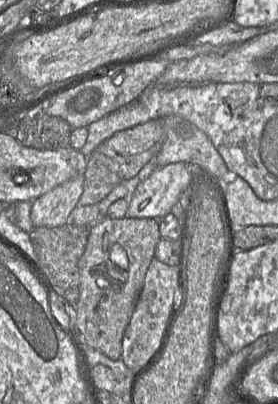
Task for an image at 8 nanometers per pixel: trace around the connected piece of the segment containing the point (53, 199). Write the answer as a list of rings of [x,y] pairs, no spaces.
[[[84,176],[70,179],[33,201],[34,227],[60,227],[69,222],[83,192]]]

